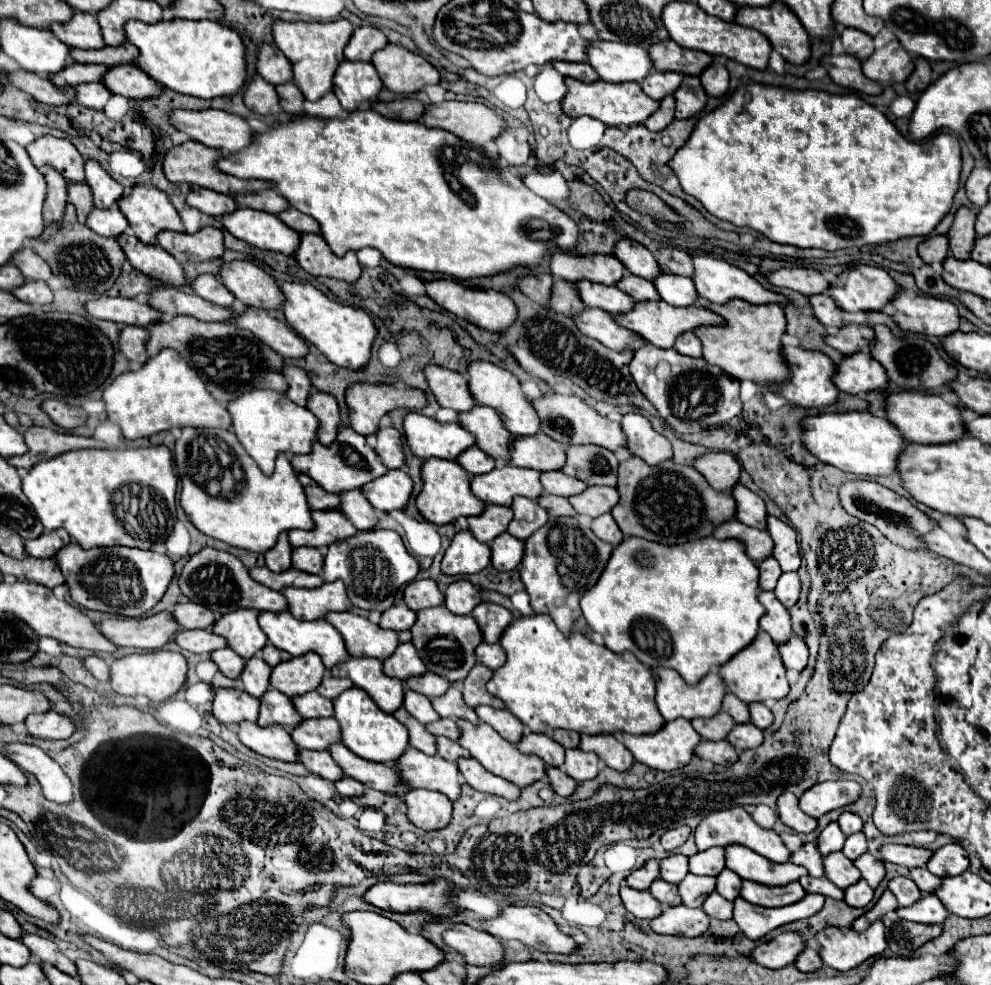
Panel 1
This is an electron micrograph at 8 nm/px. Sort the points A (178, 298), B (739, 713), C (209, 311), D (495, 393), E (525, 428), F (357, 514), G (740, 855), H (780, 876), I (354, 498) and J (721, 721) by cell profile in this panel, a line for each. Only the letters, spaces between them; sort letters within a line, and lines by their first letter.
A C
B
D E
F I
G H
J

